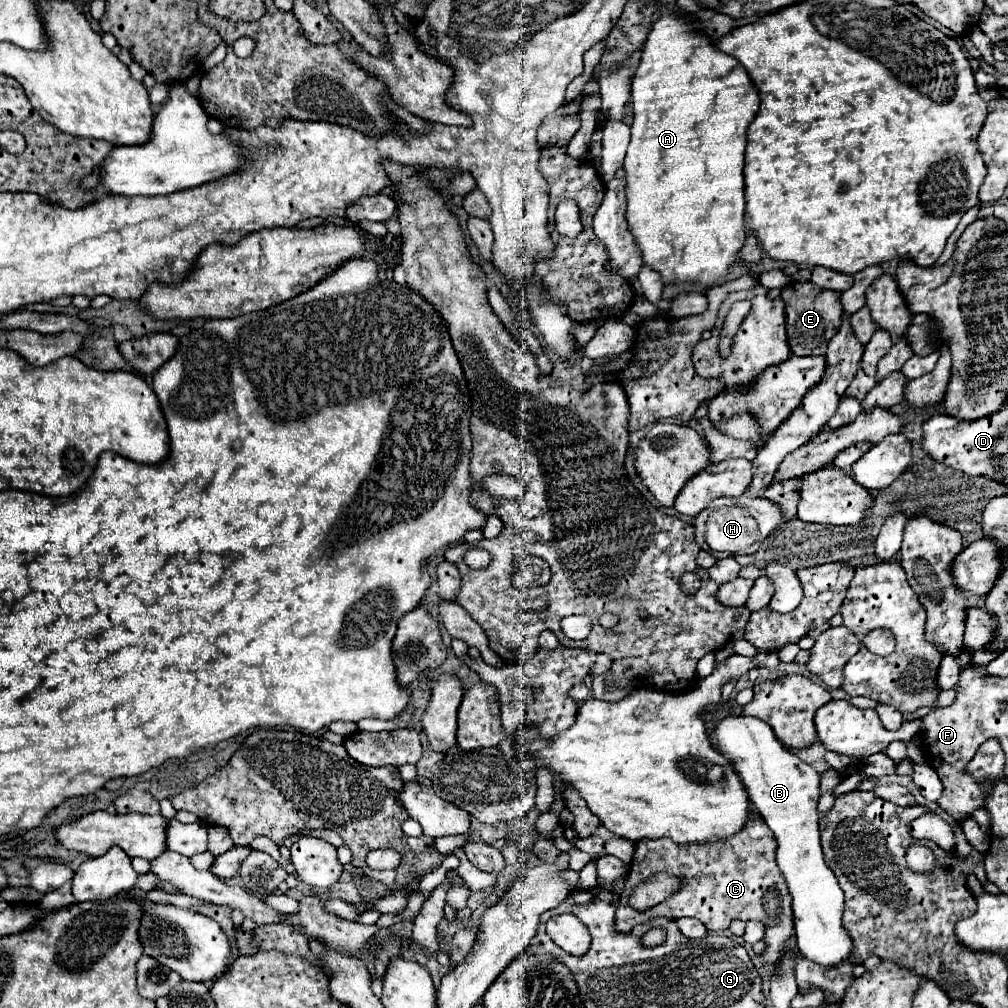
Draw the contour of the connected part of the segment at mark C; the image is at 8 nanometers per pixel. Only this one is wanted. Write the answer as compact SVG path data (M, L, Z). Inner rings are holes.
M751 812L747 828L741 834L733 836L729 844L713 844L713 846L695 846L695 844L673 844L671 840L639 840L635 848L635 856L631 862L629 878L625 890L621 892L621 904L615 914L615 928L621 924L621 930L647 922L653 916L667 918L683 918L693 916L701 920L709 931L719 932L729 928L735 920L761 922L765 926L765 952L759 954L763 962L763 970L775 978L781 958L785 950L793 946L793 914L791 900L785 888L785 880L781 880L781 872L775 862L773 832L765 828L765 822ZM657 874L671 874L681 880L677 894L669 896L659 906L637 912L629 906L629 896L639 882L651 880Z

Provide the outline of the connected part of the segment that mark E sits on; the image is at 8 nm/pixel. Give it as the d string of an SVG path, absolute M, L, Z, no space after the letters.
M783 288L781 298L783 298L783 302L787 302L785 316L787 316L787 336L789 336L791 352L797 356L825 354L827 344L835 336L839 322L841 322L841 314L843 314L841 294L835 290L833 292L831 290L819 290L817 296L803 296L803 298L795 300L795 292L791 292L791 296L785 298L785 288Z

